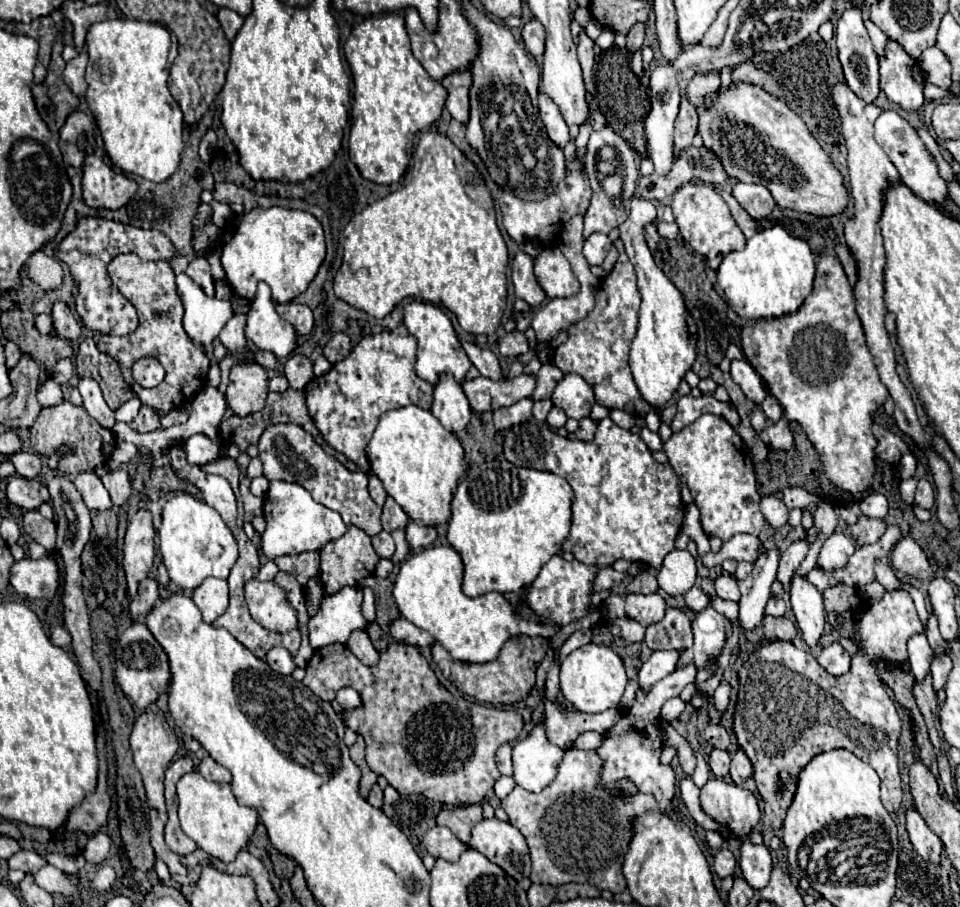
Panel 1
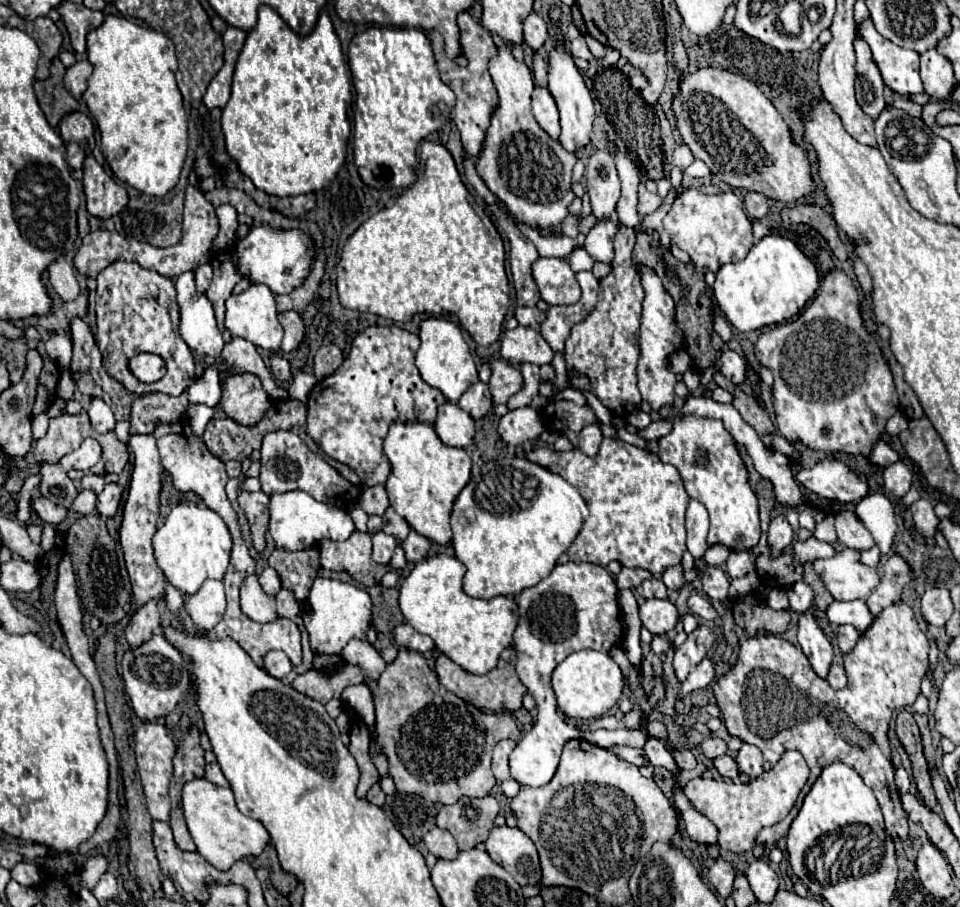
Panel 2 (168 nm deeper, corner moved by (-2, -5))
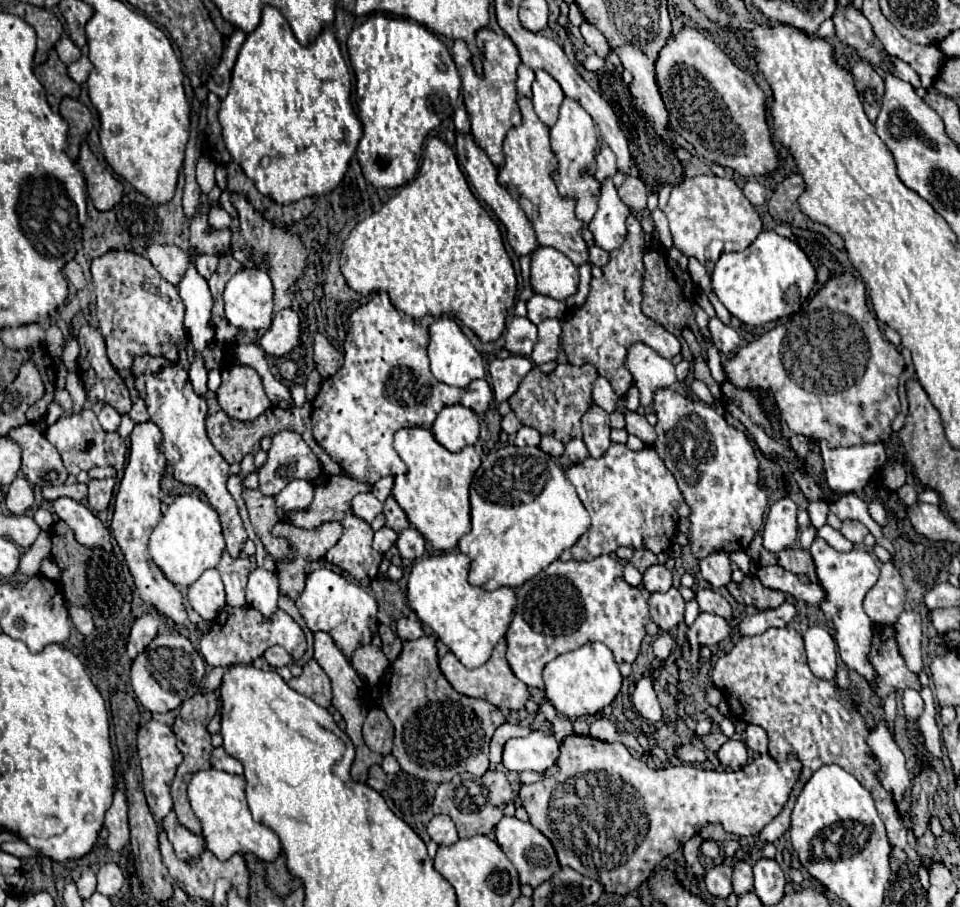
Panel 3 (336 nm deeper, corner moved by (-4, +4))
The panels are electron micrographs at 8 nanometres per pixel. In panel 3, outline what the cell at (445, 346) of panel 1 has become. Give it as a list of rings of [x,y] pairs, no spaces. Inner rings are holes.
[[[440,316],[432,326],[430,326],[430,346],[428,346],[428,356],[430,356],[430,370],[434,378],[448,386],[458,386],[466,388],[472,380],[484,378],[486,370],[482,364],[482,356],[478,350],[470,344],[470,340],[464,336],[460,326],[450,318],[450,316]]]

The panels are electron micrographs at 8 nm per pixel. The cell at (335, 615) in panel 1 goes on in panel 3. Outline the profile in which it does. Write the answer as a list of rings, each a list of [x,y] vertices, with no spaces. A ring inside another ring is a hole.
[[[322,568],[306,578],[306,590],[296,600],[296,606],[312,632],[328,632],[340,652],[350,660],[360,644],[368,644],[378,630],[376,600],[358,584],[346,582],[340,574]]]

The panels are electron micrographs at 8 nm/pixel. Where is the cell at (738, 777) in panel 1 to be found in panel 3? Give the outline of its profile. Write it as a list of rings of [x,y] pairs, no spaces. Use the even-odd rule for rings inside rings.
[[[748,724],[748,728],[746,728],[746,746],[752,752],[766,754],[768,752],[768,734],[764,732],[764,728],[760,728],[756,724]]]

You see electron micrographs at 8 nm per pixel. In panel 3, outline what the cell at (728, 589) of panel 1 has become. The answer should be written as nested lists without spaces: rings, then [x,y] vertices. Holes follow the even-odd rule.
[[[716,552],[700,560],[700,572],[706,582],[710,582],[712,588],[726,586],[732,576],[732,564],[726,552]]]

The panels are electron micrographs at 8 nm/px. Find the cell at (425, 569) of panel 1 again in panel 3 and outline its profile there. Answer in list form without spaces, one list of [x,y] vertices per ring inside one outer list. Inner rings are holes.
[[[458,550],[418,560],[408,576],[408,602],[416,616],[436,632],[466,668],[478,668],[490,658],[498,640],[506,636],[514,618],[516,596],[512,588],[488,592],[472,586],[468,582],[468,570],[470,560]]]

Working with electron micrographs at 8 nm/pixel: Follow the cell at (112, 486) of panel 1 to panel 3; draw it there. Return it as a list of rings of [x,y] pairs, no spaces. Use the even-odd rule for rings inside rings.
[[[102,478],[102,480],[90,480],[88,482],[88,506],[96,512],[106,510],[112,500],[114,490],[114,478]]]

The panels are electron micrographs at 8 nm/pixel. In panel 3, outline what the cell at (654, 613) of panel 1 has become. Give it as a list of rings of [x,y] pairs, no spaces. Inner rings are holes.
[[[674,586],[664,594],[652,594],[648,606],[652,620],[666,632],[672,632],[680,622],[684,622],[684,598]]]

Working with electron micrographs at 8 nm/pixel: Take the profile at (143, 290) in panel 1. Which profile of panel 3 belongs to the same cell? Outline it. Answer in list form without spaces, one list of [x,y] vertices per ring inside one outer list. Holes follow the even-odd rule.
[[[108,250],[106,254],[92,260],[92,278],[96,286],[96,316],[98,330],[106,342],[106,352],[114,368],[130,370],[134,356],[160,354],[170,362],[178,362],[182,344],[186,342],[183,326],[185,307],[178,296],[178,288],[166,282],[152,262],[132,250]]]

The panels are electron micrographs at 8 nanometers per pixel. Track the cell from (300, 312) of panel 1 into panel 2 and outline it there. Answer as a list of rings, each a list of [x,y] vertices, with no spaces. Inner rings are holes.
[[[286,311],[286,313],[280,313],[280,323],[284,327],[284,341],[282,341],[282,351],[288,353],[292,349],[296,349],[302,339],[304,339],[304,321],[302,317],[296,313],[296,311]]]

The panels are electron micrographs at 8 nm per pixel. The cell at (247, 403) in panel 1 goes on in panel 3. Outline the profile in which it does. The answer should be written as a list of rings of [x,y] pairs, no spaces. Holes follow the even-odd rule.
[[[242,364],[222,368],[222,384],[216,390],[216,398],[220,408],[236,420],[254,420],[272,406],[258,372]]]

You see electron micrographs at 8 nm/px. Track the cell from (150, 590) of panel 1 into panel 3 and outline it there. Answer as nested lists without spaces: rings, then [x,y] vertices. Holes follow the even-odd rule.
[[[144,614],[140,616],[130,632],[130,640],[128,640],[128,656],[134,660],[154,638],[158,632],[158,618],[154,614]]]

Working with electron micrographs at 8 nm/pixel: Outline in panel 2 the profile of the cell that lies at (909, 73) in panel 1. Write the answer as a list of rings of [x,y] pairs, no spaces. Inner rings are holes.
[[[864,21],[858,25],[864,41],[870,45],[874,61],[882,73],[886,87],[894,93],[910,97],[914,93],[924,93],[922,79],[918,75],[918,53],[912,49],[904,49],[884,39],[872,25],[872,21]]]

